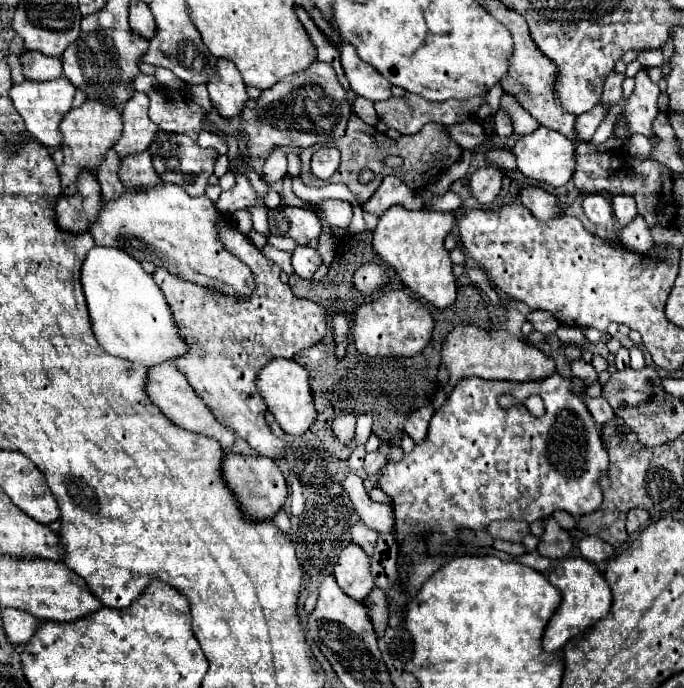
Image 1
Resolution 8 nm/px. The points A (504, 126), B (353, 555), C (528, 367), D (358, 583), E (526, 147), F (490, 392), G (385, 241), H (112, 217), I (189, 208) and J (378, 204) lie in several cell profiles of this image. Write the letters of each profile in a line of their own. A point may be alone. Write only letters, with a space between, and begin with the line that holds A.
A
B D
C
E
F
G
H I
J

